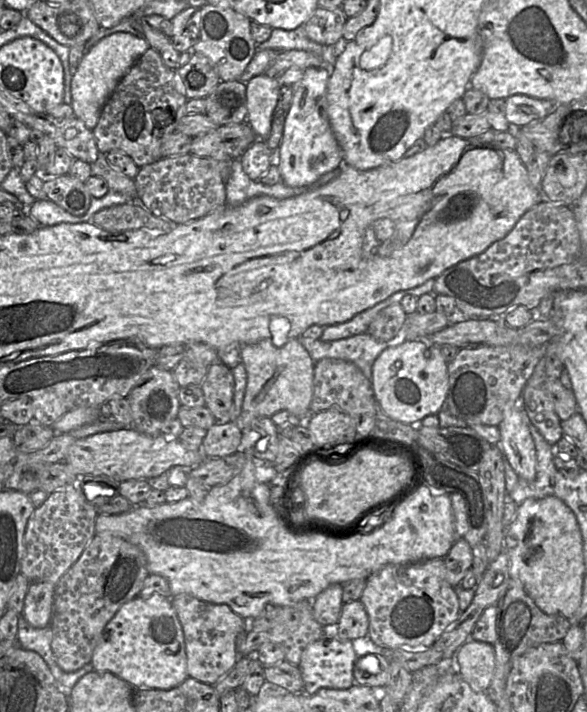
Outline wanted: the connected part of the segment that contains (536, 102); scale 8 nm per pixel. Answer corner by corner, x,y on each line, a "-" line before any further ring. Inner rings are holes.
516,94
505,99
505,117
510,126
523,127
540,121
551,113
556,104
551,100

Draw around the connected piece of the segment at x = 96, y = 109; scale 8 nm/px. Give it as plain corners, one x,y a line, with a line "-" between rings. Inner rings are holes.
118,32
101,39
83,57
71,81
71,106
75,115
93,130
101,111
117,84
150,46
146,39

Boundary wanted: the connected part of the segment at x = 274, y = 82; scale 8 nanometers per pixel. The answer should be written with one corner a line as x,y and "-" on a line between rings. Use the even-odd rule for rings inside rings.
257,75
246,83
247,120
257,139
266,140
276,109
280,83
277,77

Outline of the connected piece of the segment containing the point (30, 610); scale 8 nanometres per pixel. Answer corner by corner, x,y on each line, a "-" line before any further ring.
31,582
24,601
23,616
35,628
44,628
53,615
55,584

